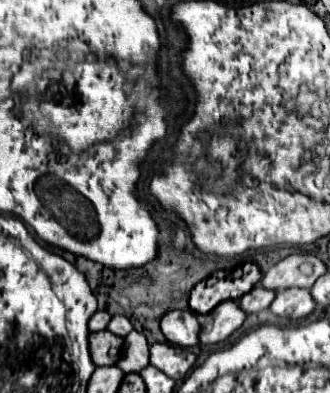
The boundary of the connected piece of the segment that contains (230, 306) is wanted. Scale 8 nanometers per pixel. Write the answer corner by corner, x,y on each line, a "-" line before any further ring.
228,300
218,304
210,314
200,316
200,344
216,344
228,338
244,322
246,314
238,308
238,302

